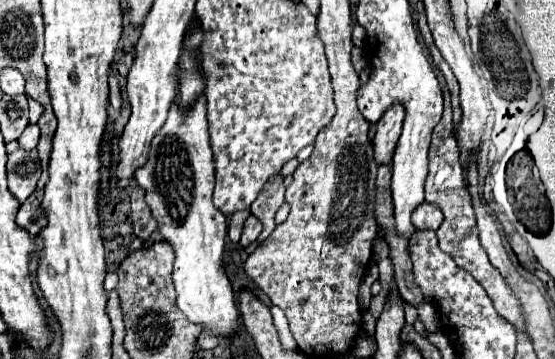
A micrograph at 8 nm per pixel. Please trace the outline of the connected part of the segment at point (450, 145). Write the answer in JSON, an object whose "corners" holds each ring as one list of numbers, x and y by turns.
{"corners":[[429,57,431,67,439,79,439,85,443,89,443,97,445,97,445,113,441,117,441,121,437,123,437,127,433,129,433,139,431,139,431,147,429,147,429,175,425,181,425,199,433,205,439,205,445,221,443,225,437,229,437,239,439,239,439,247,441,251,445,251,447,255,453,257,453,261,469,271,487,291,487,295,491,297,497,313,507,319,509,323,515,325,517,331,527,333,527,323,523,317,523,309,519,299,513,295,511,287,507,287,507,283,503,281,503,277,499,275,499,271,495,271,495,267,491,267,487,253,483,251,481,243,479,243,479,231,477,231,477,223,475,223,475,213,471,207,471,195,467,191,465,185,465,177,463,177,463,167,459,161,459,145,457,145,457,135,455,135,455,127,453,127,453,119,451,119,451,101,449,101,449,89,445,85,443,73,437,71,437,65,433,63,433,59]]}

